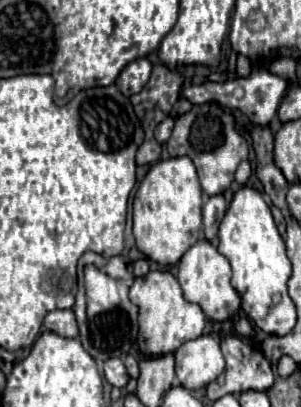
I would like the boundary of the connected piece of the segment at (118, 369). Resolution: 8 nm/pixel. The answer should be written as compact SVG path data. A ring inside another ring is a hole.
M110 358L104 362L104 376L116 388L124 388L128 382L128 372L120 358Z

